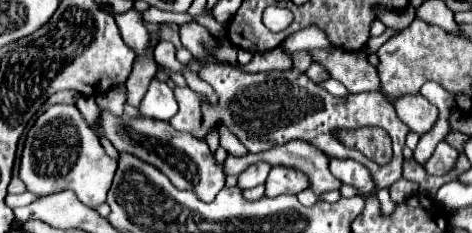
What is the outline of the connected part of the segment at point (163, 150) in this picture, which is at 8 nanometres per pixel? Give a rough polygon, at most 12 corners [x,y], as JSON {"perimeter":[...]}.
{"perimeter":[[100,110],[96,134],[212,202],[224,168],[168,122]]}

